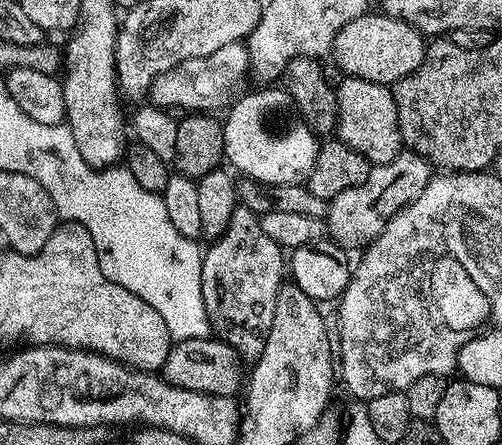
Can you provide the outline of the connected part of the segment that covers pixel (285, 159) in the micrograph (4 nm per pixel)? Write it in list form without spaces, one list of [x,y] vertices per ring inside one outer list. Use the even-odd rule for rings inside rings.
[[[263,87],[260,92],[248,91],[226,109],[223,120],[226,163],[236,173],[244,172],[247,175],[244,177],[251,182],[268,186],[304,183],[319,153],[317,138],[299,119],[291,97],[282,87]]]

